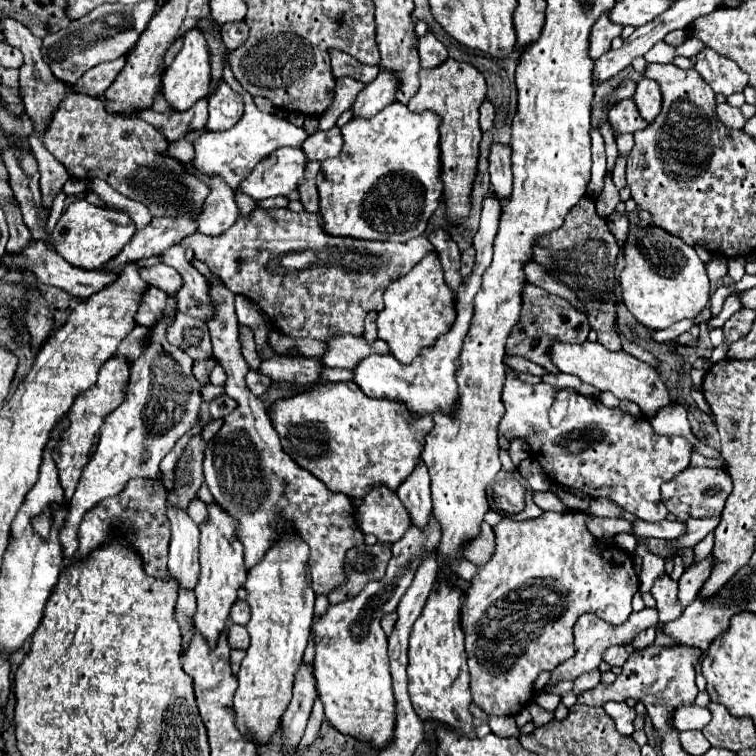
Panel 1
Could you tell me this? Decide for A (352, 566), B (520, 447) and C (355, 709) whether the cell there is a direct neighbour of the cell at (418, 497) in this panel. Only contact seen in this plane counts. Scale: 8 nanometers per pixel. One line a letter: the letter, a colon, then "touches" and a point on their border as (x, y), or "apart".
A: apart
B: apart
C: touches (422, 527)

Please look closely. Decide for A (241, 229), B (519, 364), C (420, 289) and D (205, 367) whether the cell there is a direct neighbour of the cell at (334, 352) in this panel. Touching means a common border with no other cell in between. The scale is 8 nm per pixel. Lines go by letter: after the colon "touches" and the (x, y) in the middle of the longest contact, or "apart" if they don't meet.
A: touches (342, 333)
B: apart
C: touches (386, 344)
D: apart

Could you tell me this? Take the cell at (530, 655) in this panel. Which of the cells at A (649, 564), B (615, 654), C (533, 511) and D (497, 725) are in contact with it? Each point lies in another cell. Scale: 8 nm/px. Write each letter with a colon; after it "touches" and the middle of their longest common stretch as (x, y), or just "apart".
A: touches (638, 581)
B: apart
C: touches (527, 519)
D: touches (501, 715)

